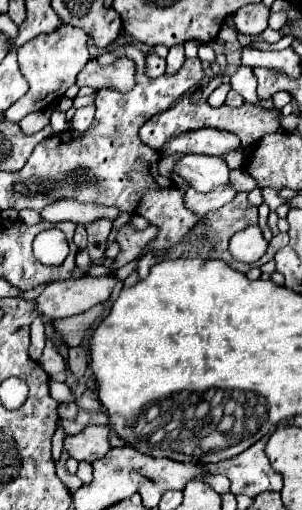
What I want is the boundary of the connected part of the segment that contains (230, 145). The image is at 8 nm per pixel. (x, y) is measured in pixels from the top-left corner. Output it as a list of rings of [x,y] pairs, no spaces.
[[[199,129],[189,131],[181,137],[175,137],[167,141],[161,149],[161,155],[171,155],[175,151],[179,153],[195,153],[195,155],[211,155],[211,157],[225,157],[225,153],[237,151],[241,147],[241,141],[233,137],[229,131],[219,129]]]

